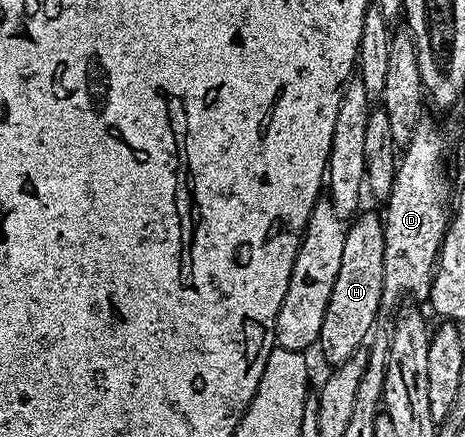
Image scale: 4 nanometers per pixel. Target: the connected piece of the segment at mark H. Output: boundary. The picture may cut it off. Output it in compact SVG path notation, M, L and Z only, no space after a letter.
M360 211L346 225L347 233L345 234L345 251L341 254L341 270L337 273L337 278L333 282L333 294L329 298L329 307L325 309L325 322L321 322L321 334L317 345L318 351L323 351L323 356L328 360L328 365L334 366L345 362L349 358L353 358L353 354L360 351L368 343L369 337L372 335L373 329L376 327L375 319L381 316L379 307L381 306L381 290L383 289L383 275L385 274L385 234L383 233L383 216L380 213Z

